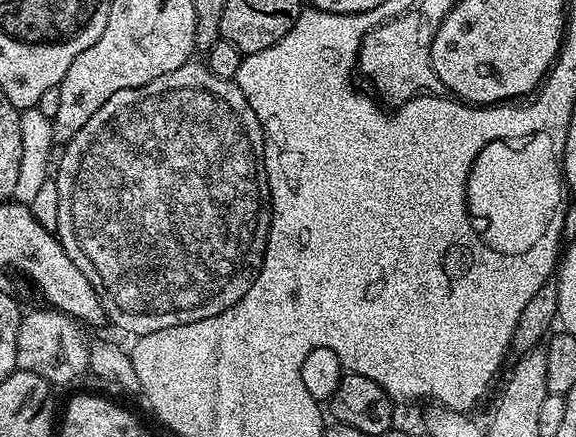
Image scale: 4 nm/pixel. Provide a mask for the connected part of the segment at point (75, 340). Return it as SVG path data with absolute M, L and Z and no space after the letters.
M42 309L43 311L27 311L19 326L19 340L17 341L17 368L20 372L28 371L39 379L48 379L51 383L71 383L88 374L89 353L91 343L87 339L88 332L84 324L78 319L70 319L65 313L54 309Z

